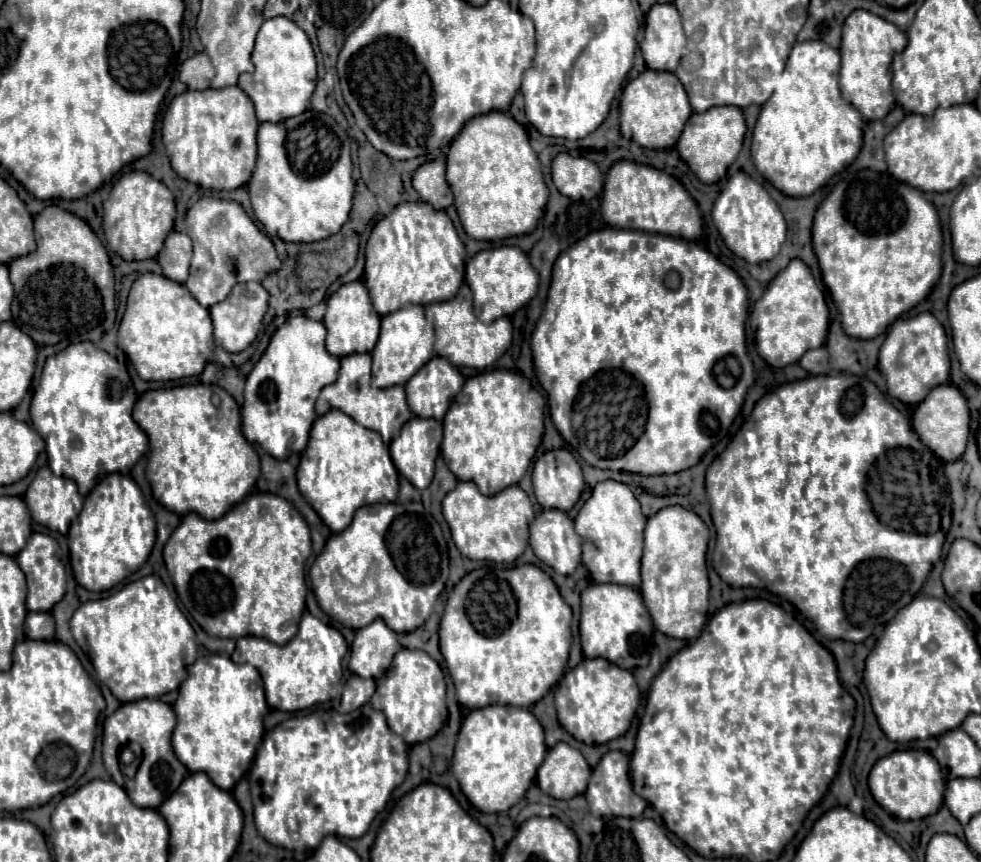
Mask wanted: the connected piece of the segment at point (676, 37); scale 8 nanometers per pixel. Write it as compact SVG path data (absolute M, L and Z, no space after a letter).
M656 3L646 15L640 51L650 69L676 71L686 45L682 19L672 3Z

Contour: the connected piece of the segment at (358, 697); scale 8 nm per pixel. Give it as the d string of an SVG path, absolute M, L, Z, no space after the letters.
M352 675L345 682L338 712L347 714L350 711L356 711L362 705L366 705L370 701L370 697L374 695L376 687L374 679L362 679L358 675Z

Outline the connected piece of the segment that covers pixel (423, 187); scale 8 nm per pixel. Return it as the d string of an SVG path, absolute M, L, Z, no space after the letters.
M442 159L426 161L414 173L412 185L420 193L420 199L434 209L446 209L454 203L454 195L446 183L446 165Z

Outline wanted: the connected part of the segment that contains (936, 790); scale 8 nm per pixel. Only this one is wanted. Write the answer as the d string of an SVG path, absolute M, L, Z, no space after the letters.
M894 751L882 759L878 759L870 771L870 793L874 799L894 817L898 819L924 819L928 815L936 815L944 801L946 779L938 767L938 761L929 751Z

